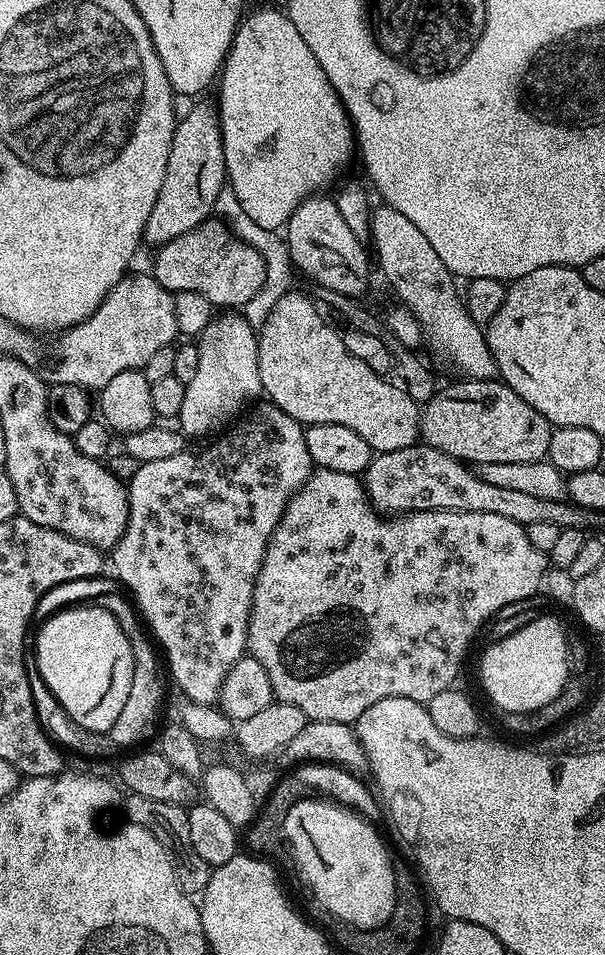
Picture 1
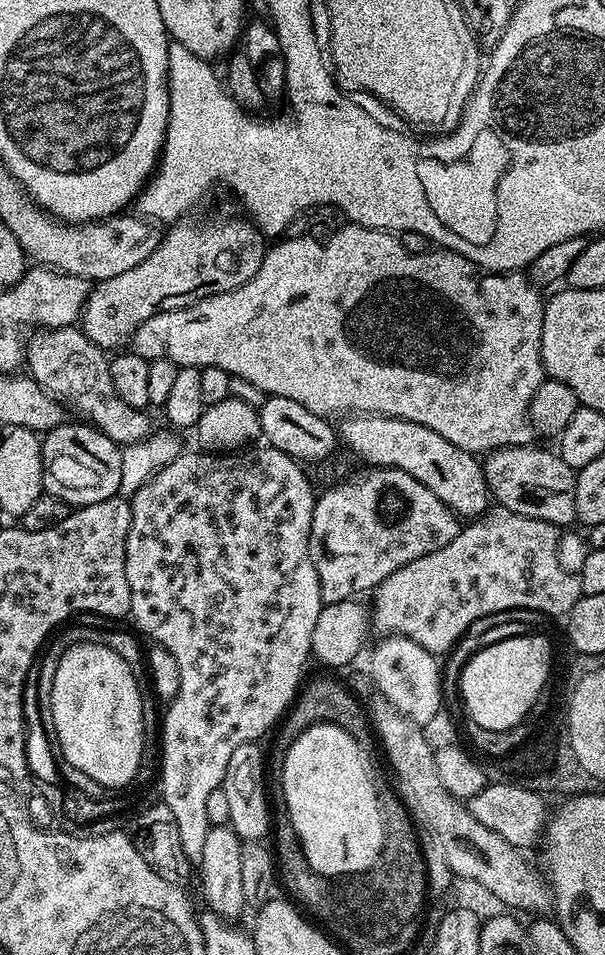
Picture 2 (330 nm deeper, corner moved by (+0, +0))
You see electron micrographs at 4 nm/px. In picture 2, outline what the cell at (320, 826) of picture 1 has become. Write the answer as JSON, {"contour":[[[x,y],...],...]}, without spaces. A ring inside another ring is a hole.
{"contour":[[[325,722],[310,726],[290,746],[285,754],[282,783],[284,786],[283,807],[289,814],[300,839],[300,848],[308,867],[318,876],[329,878],[348,878],[353,874],[364,874],[386,848],[386,833],[382,826],[380,813],[382,805],[376,797],[376,788],[372,785],[372,776],[364,765],[365,753],[356,744],[354,738],[336,725]]]}

